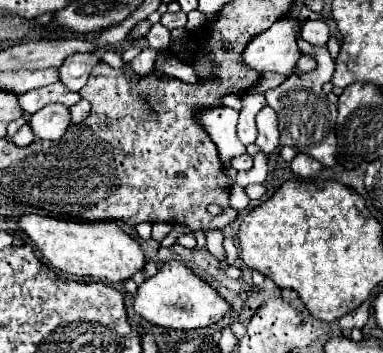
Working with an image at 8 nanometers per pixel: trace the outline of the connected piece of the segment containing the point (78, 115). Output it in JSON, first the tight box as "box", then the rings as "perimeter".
{"box":[69,100,91,124],"perimeter":[[[81,100],[77,106],[71,106],[69,112],[71,112],[71,120],[73,120],[73,124],[83,122],[83,120],[89,116],[89,110],[91,110],[91,104],[89,104],[87,100]]]}

